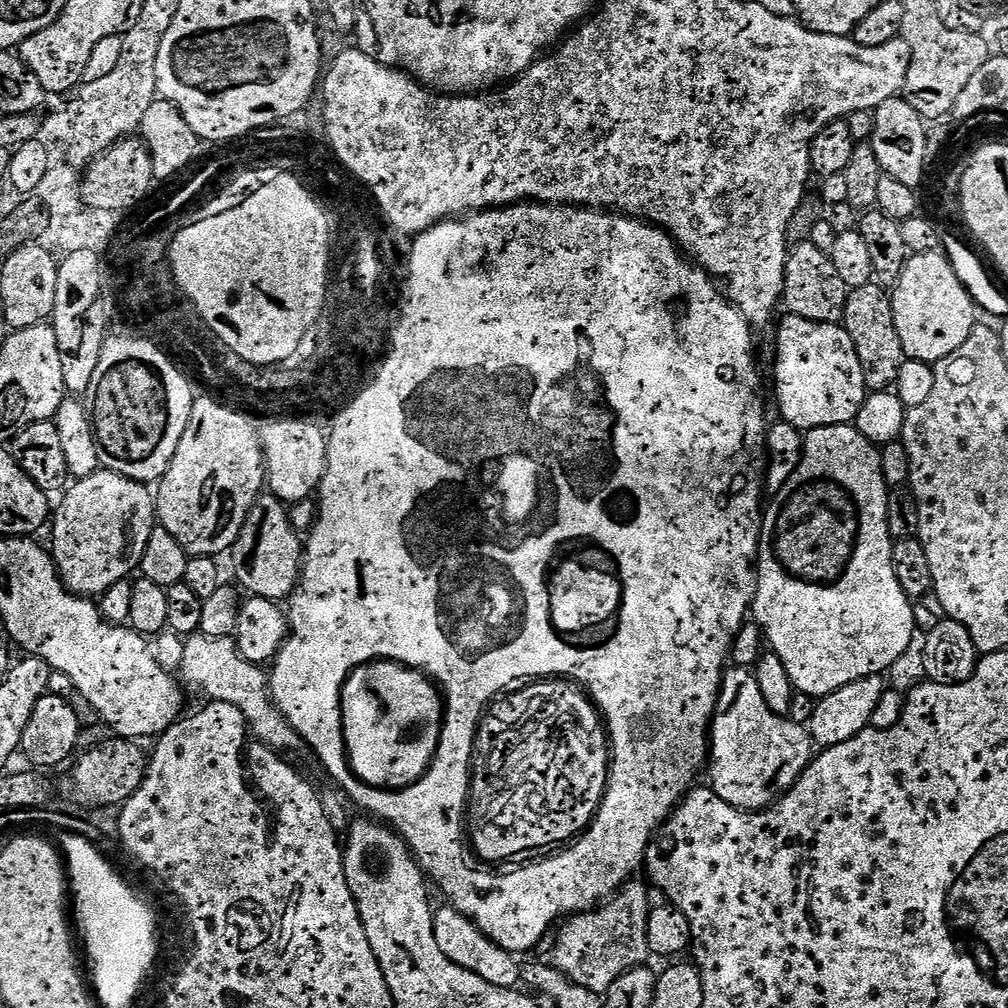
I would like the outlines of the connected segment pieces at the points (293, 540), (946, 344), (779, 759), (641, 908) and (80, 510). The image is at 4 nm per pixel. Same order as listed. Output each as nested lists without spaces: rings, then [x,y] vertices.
[[[261,494],[254,502],[238,538],[232,543],[230,557],[232,556],[232,572],[236,575],[235,583],[241,589],[245,588],[246,593],[252,596],[261,596],[264,599],[284,602],[296,591],[300,582],[302,571],[302,536],[301,533],[292,527],[289,520],[289,509],[283,500],[271,494]]]
[[[943,251],[915,253],[890,295],[894,336],[898,344],[900,340],[900,348],[907,359],[935,366],[942,358],[954,354],[954,350],[958,350],[976,329],[978,305],[958,274],[954,274]]]
[[[729,667],[723,673],[716,712],[710,721],[710,763],[706,772],[712,775],[710,787],[715,796],[744,812],[771,808],[796,785],[813,759],[814,745],[807,727],[774,714],[747,667]]]
[[[625,883],[623,888],[599,906],[569,915],[559,925],[560,933],[552,944],[550,964],[571,983],[603,994],[609,986],[618,982],[618,978],[622,978],[622,974],[641,967],[647,961],[644,959],[649,959],[646,942],[650,911],[648,892],[642,885],[632,883]]]
[[[99,468],[94,474],[79,477],[65,489],[50,522],[50,551],[69,592],[99,597],[139,567],[158,522],[155,495],[147,488],[143,481]]]

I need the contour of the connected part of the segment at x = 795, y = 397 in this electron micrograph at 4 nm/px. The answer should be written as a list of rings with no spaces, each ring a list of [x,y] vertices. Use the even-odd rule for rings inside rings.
[[[785,315],[776,332],[776,404],[780,407],[779,419],[791,428],[807,434],[814,428],[852,424],[864,404],[864,372],[866,365],[860,360],[850,334],[837,324],[824,324],[804,317]]]

